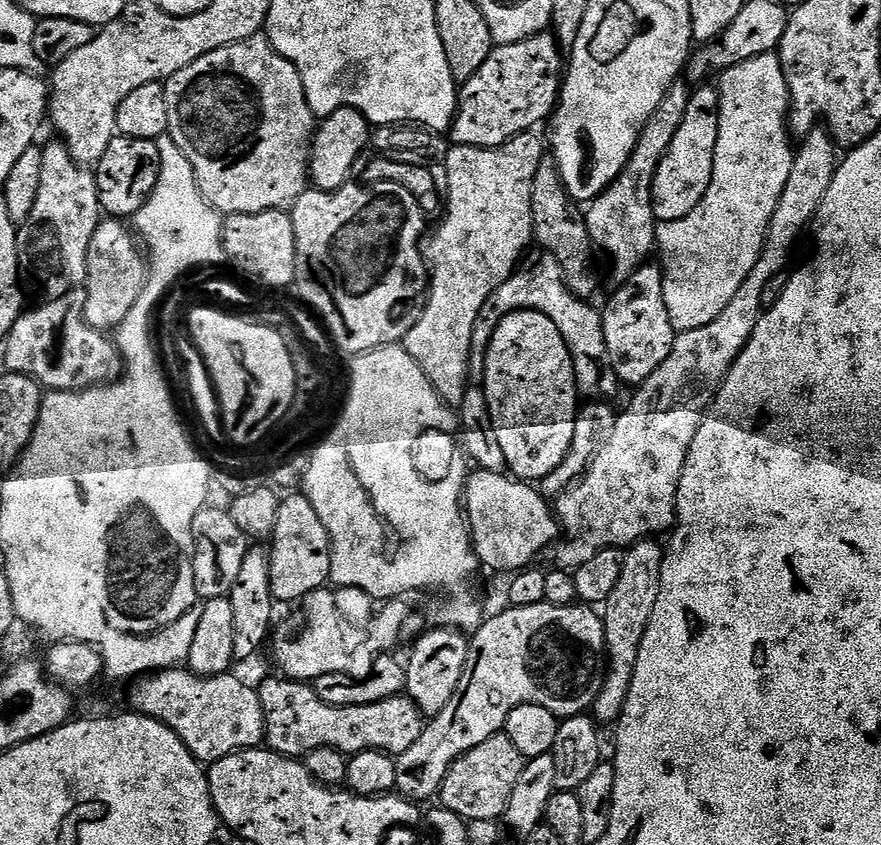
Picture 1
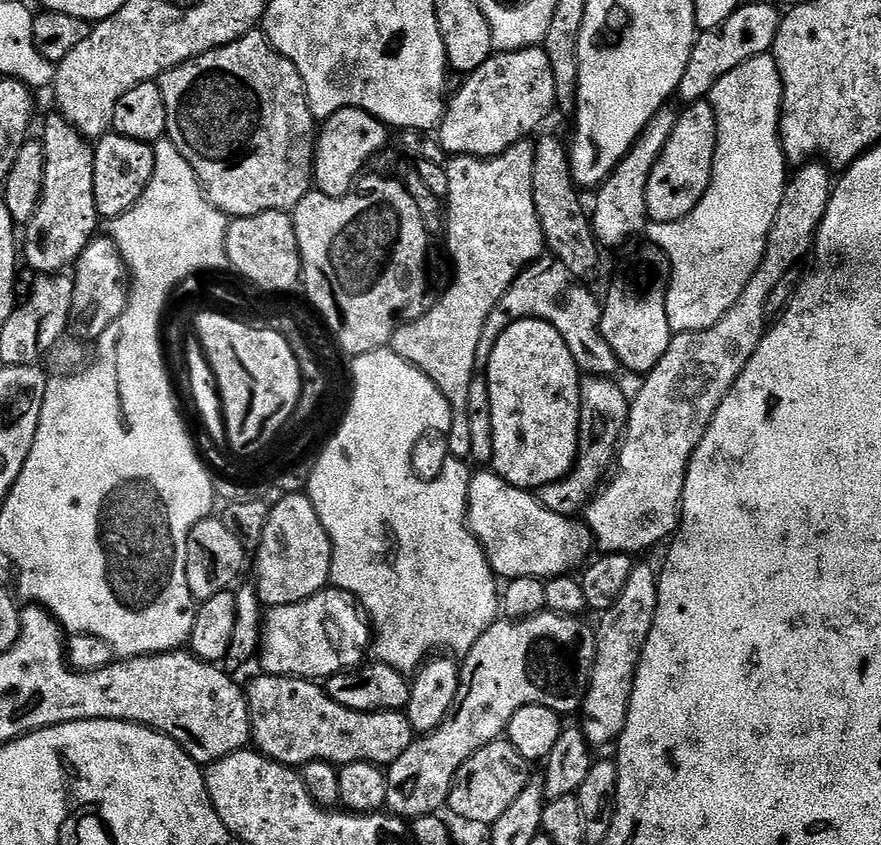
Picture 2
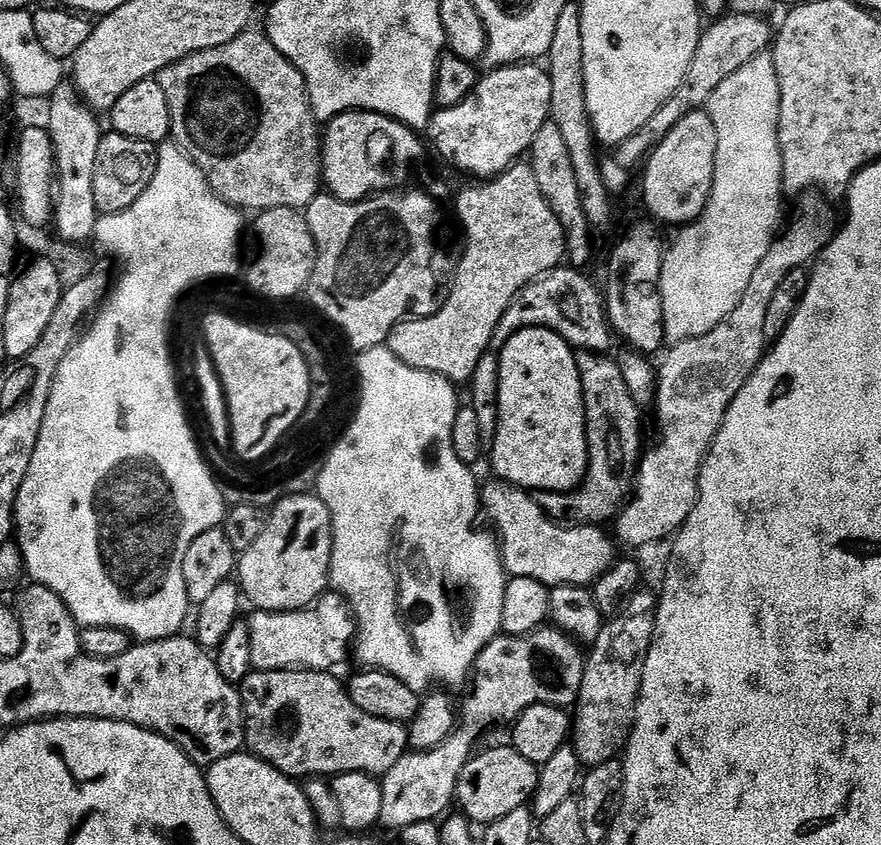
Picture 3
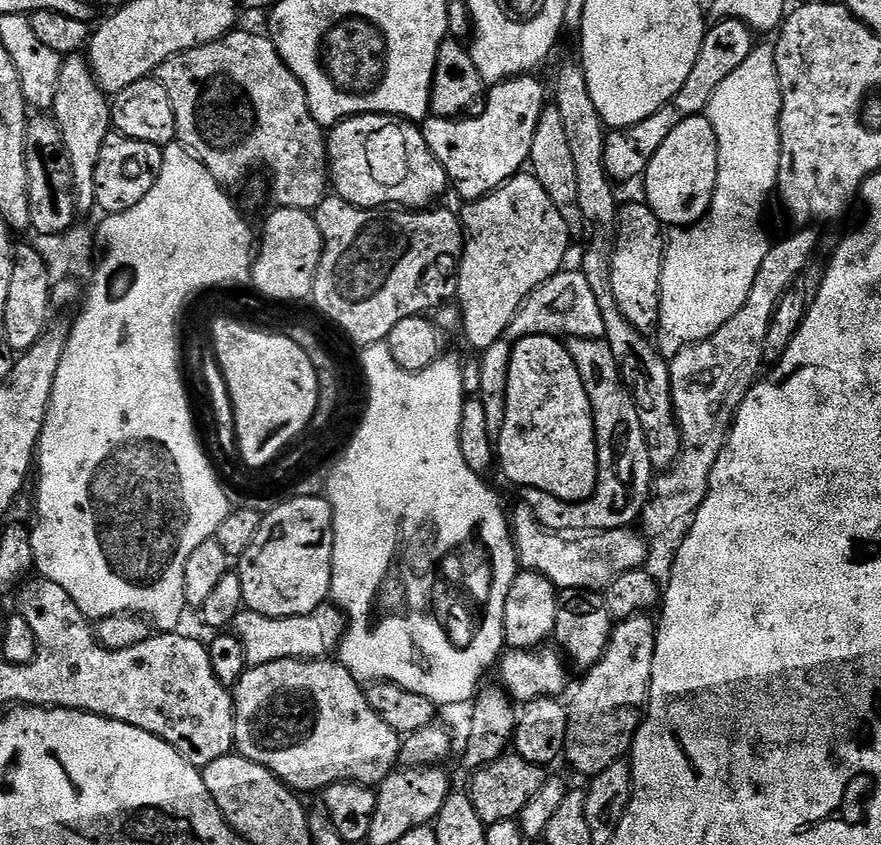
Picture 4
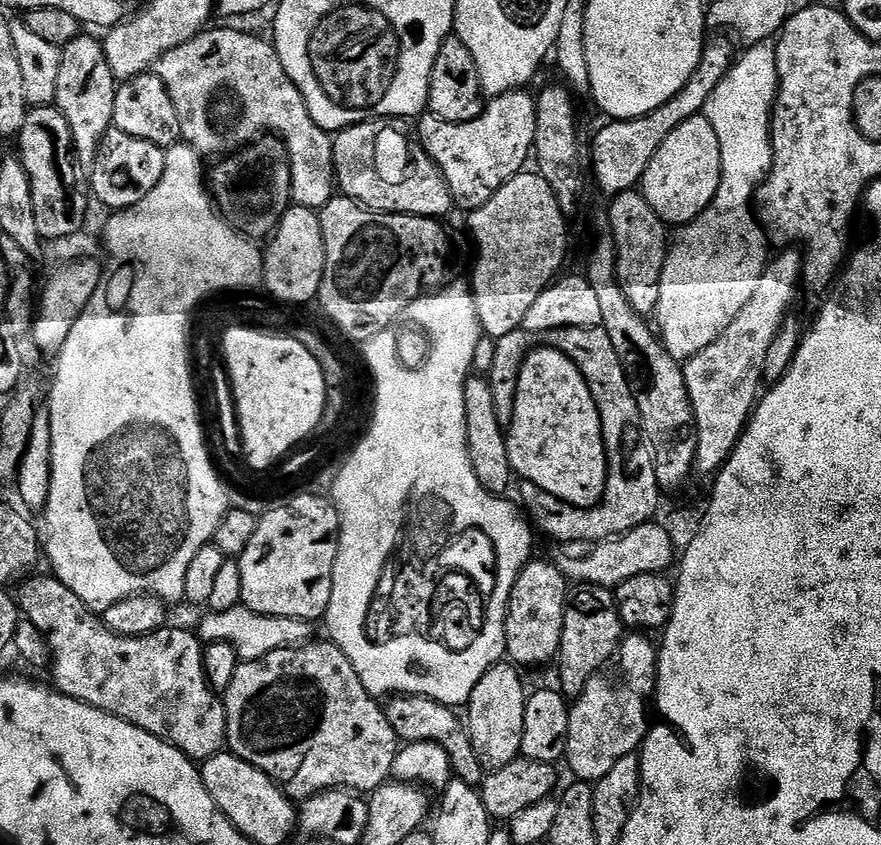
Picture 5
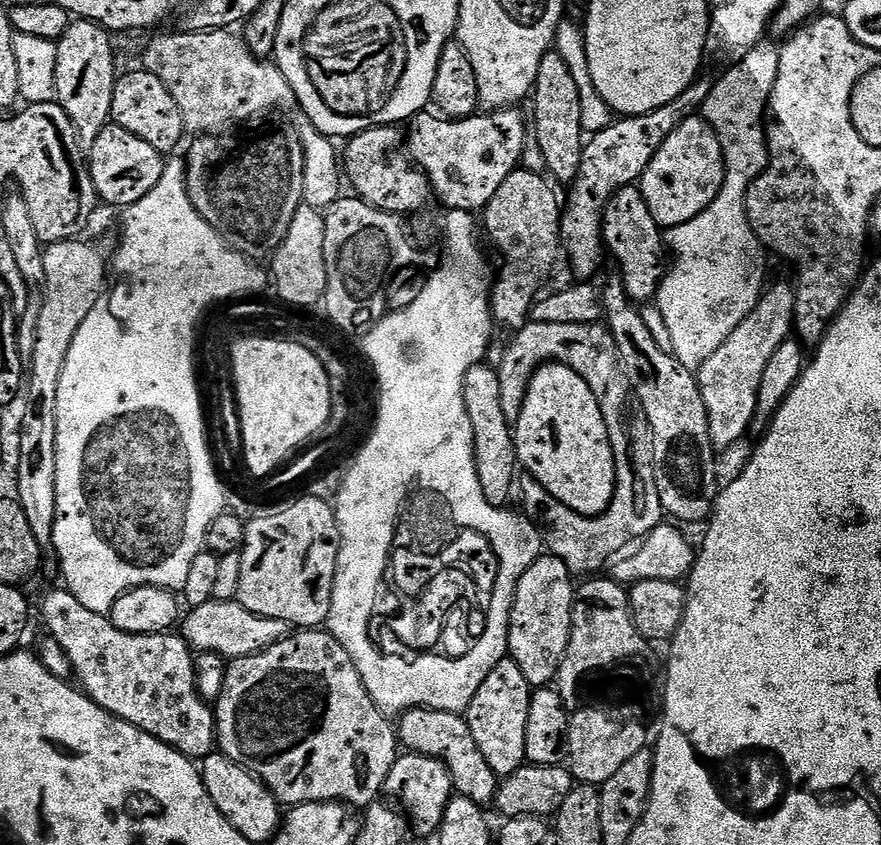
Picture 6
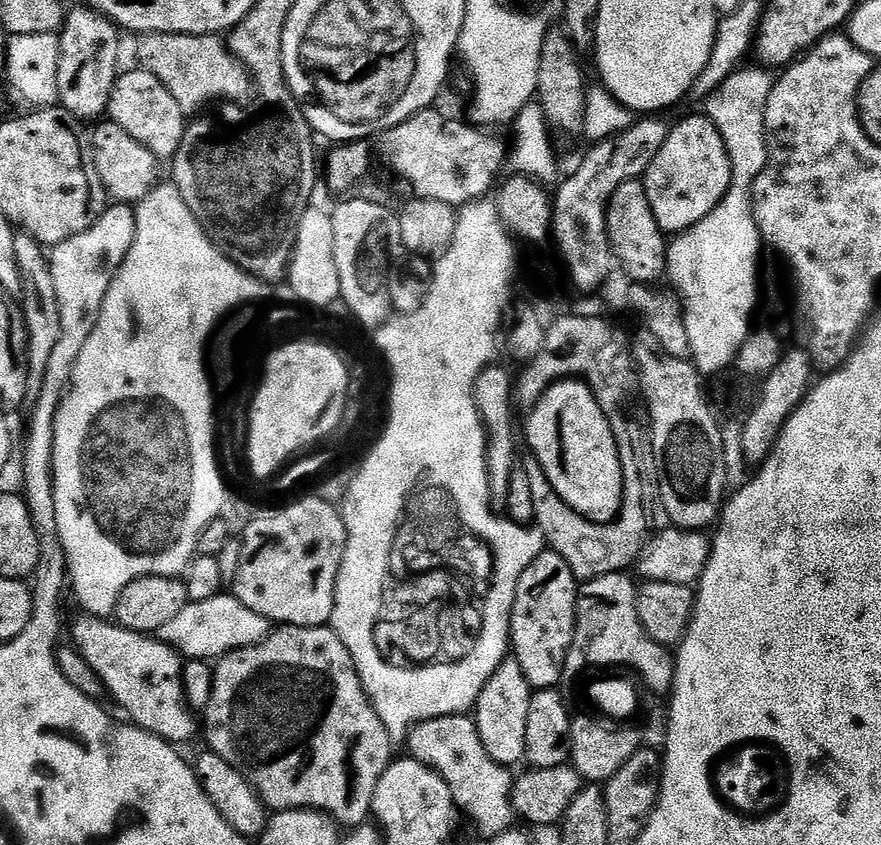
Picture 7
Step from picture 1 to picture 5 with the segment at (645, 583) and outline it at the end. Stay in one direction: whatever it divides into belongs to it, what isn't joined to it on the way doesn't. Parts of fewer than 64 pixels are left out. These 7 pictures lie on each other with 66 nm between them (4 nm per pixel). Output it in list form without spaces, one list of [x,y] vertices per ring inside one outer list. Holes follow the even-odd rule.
[[[632,630],[616,648],[613,672],[592,676],[580,696],[569,707],[570,734],[566,742],[566,765],[580,782],[595,782],[606,778],[622,758],[639,753],[648,734],[650,719],[649,696],[656,690],[657,645],[651,635]]]

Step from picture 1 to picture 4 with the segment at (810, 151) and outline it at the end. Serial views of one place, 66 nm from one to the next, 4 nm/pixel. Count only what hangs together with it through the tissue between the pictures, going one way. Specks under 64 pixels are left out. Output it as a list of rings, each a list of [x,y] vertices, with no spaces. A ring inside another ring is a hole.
[[[812,226],[801,227],[796,230],[800,232],[786,237],[781,244],[773,243],[758,270],[758,278],[754,278],[754,286],[750,286],[750,298],[746,298],[742,310],[738,310],[738,314],[734,314],[734,318],[710,338],[687,345],[678,355],[671,357],[668,369],[672,405],[676,422],[680,425],[682,451],[671,468],[655,477],[654,495],[642,517],[643,531],[649,537],[666,535],[671,528],[680,523],[683,525],[695,516],[702,506],[708,493],[710,470],[714,470],[714,462],[718,462],[718,454],[728,440],[736,411],[761,375],[760,364],[765,363],[764,343],[766,330],[770,330],[770,318],[785,290],[805,275],[804,271],[816,252],[814,229]]]

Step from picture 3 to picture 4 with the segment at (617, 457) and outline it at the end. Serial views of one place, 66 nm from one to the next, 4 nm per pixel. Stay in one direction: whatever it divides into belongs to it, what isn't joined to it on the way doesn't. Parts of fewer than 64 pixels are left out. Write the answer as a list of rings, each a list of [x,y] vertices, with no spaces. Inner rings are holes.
[[[571,338],[566,347],[570,358],[574,358],[574,366],[578,366],[578,374],[582,374],[586,398],[590,398],[598,450],[598,482],[589,500],[559,500],[554,498],[554,494],[530,488],[526,492],[526,503],[531,506],[540,527],[552,532],[583,534],[627,528],[643,517],[644,509],[648,507],[654,492],[654,469],[648,453],[648,433],[642,430],[634,398],[624,385],[618,362],[614,362],[614,350],[610,350],[608,341],[603,338]]]

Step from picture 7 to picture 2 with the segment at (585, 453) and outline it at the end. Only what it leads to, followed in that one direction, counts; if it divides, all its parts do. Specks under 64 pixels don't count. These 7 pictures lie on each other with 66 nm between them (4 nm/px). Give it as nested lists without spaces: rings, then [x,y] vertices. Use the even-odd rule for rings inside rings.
[[[541,320],[514,322],[504,331],[502,338],[498,338],[498,342],[494,342],[494,350],[488,359],[486,379],[490,390],[490,422],[492,423],[491,471],[500,475],[507,484],[529,490],[545,488],[547,484],[553,484],[563,476],[567,476],[576,464],[576,451],[580,449],[580,382],[582,373],[580,367],[574,362],[574,354],[570,354],[570,346],[566,346],[566,342],[562,342],[562,334],[558,334],[558,330],[554,330],[554,326],[550,326],[550,322],[542,322]]]

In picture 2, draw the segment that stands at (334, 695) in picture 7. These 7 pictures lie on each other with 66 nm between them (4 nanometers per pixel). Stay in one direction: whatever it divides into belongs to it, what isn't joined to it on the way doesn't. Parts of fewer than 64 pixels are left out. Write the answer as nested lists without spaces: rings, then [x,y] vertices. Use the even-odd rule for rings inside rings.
[[[256,674],[249,684],[246,684],[248,709],[252,719],[251,743],[264,756],[279,764],[303,766],[310,762],[330,762],[343,766],[350,762],[370,762],[387,766],[394,763],[411,746],[414,733],[407,715],[404,714],[369,714],[350,710],[334,698],[319,683],[301,680],[299,676],[265,676]]]

